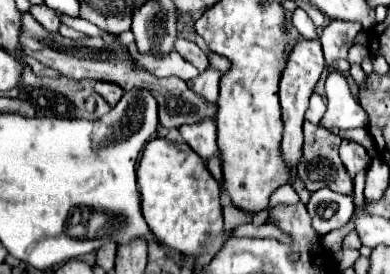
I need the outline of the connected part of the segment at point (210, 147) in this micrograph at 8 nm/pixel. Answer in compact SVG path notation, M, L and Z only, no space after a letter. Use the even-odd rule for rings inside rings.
M205 118L197 124L181 126L179 128L181 138L185 144L191 146L191 150L207 164L209 158L219 158L219 146L217 146L217 126L213 118Z

